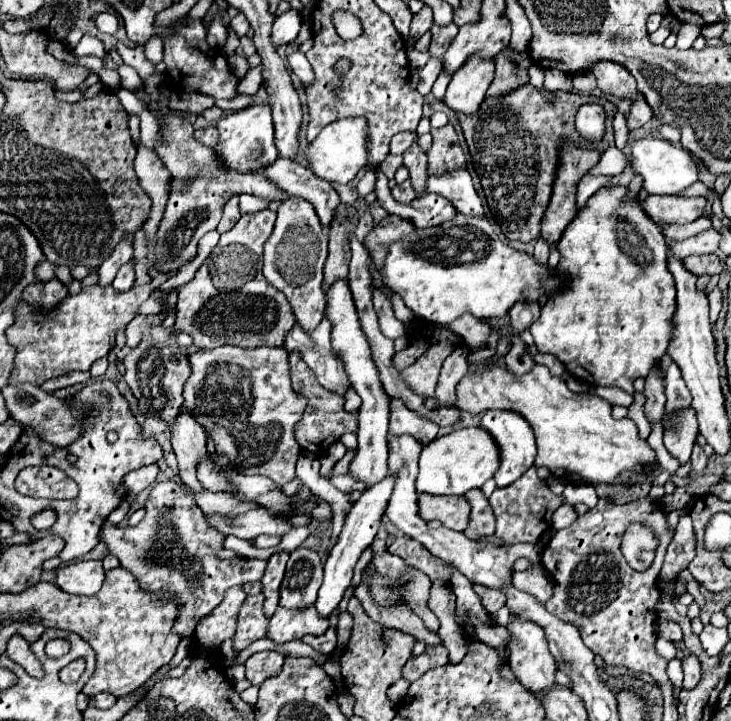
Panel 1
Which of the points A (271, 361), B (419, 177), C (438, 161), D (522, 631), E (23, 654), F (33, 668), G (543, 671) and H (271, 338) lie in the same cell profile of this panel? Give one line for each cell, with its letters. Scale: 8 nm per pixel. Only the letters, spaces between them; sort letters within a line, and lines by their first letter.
A
B
C
D G
E F
H

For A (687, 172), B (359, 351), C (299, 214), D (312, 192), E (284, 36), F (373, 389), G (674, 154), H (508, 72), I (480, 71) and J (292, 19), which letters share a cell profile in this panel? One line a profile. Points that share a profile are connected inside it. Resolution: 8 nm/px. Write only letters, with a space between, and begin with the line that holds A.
A G
B F
C
D
E J
H
I

